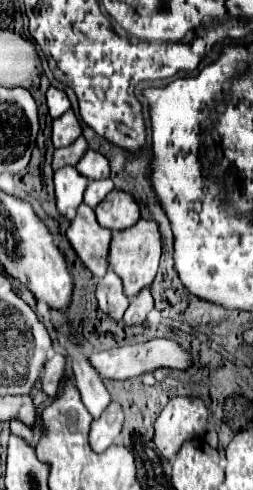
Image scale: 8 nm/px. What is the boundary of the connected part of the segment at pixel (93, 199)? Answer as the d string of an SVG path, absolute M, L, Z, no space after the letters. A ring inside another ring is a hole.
M98 179L98 181L90 181L88 187L86 187L86 193L84 193L84 203L88 207L96 207L110 191L114 189L114 183L110 179Z

